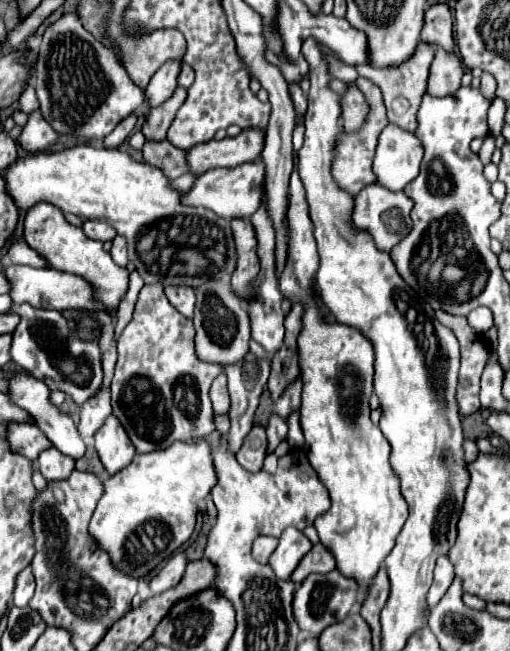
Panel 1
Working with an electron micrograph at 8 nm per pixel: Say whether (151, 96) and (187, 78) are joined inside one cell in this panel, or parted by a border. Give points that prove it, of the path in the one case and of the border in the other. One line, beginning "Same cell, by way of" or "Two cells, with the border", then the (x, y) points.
Two cells, with the border (178, 86), (177, 79), (179, 71), (181, 70), (181, 61)

